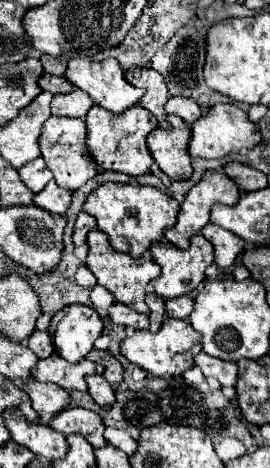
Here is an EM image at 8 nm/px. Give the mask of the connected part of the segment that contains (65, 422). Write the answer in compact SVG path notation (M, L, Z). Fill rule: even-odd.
M69 407L65 411L61 411L59 415L55 415L49 421L49 427L69 435L69 433L79 433L83 435L93 447L105 447L107 441L103 437L103 421L99 417L99 413L89 411L89 409L77 409L77 407Z

